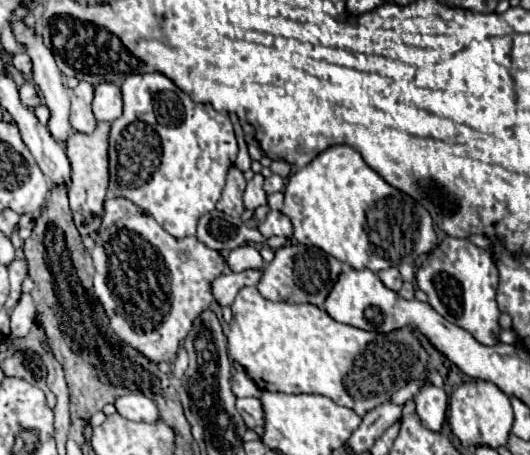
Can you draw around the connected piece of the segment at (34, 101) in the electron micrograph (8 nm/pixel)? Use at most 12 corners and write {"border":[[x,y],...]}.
{"border":[[34,85],[20,87],[20,101],[28,109],[40,105],[40,95]]}

